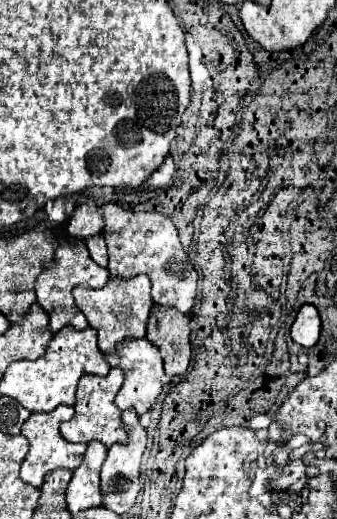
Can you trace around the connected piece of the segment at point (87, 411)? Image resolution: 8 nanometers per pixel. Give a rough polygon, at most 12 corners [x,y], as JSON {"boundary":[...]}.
{"boundary":[[122,370],[84,374],[76,414],[60,426],[68,442],[100,440],[108,448],[128,436],[114,396]]}

